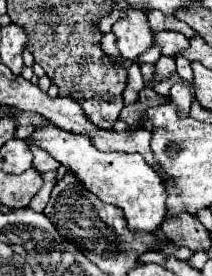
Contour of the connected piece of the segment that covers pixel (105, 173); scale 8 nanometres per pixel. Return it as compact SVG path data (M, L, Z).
M45 125L35 129L33 139L45 151L49 151L61 165L71 169L83 185L105 203L113 203L125 211L125 219L131 231L155 233L167 217L167 189L163 179L153 171L151 165L137 153L121 151L99 151L93 141L85 135L73 135L61 131L55 125Z

